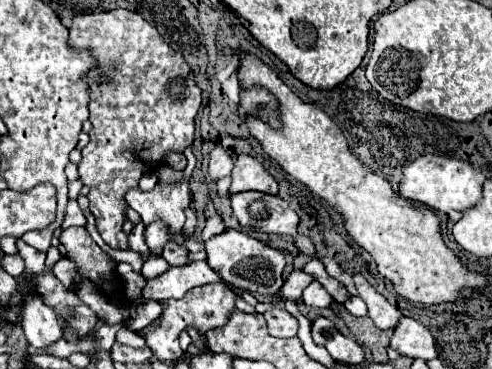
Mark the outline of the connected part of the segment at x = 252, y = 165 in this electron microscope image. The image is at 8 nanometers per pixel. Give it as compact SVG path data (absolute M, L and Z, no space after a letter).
M238 155L234 161L232 169L232 185L230 185L230 195L242 193L242 191L262 191L276 195L278 193L278 183L274 177L250 155Z

